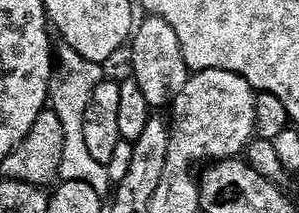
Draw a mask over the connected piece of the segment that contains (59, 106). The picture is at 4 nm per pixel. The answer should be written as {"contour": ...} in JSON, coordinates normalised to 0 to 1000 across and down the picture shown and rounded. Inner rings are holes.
{"contour":[[[204,211],[194,239],[194,362],[167,399],[167,507],[187,526],[214,606],[214,732],[194,793],[197,840],[224,854],[288,859],[318,883],[328,915],[358,925],[381,859],[361,826],[355,779],[308,751],[281,653],[281,535],[314,437],[314,418],[348,376],[344,305],[321,300],[241,230]]]}

